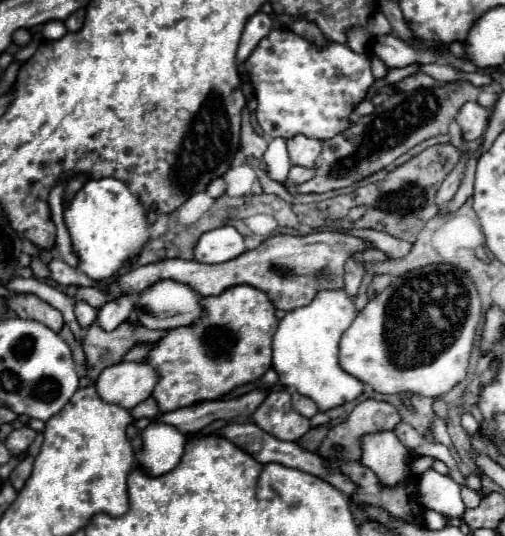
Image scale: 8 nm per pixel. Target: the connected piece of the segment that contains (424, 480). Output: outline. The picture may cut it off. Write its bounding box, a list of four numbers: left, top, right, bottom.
[418,469,466,517]

